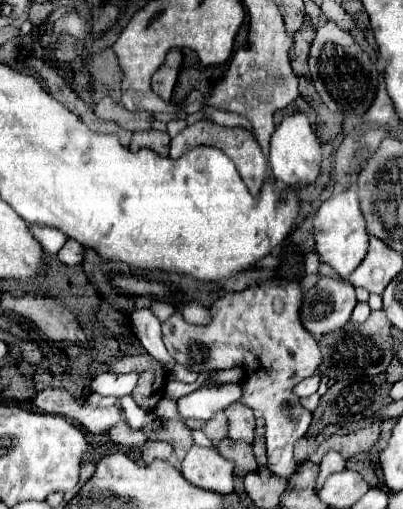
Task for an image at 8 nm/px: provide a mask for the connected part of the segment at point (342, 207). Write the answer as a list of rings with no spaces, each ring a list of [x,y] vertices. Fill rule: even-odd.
[[[351,186],[349,190],[337,192],[331,198],[327,198],[321,208],[315,212],[313,218],[315,224],[315,248],[321,258],[321,262],[333,266],[339,276],[349,276],[365,258],[365,252],[369,250],[369,234],[365,226],[365,218],[357,200],[357,188]]]

